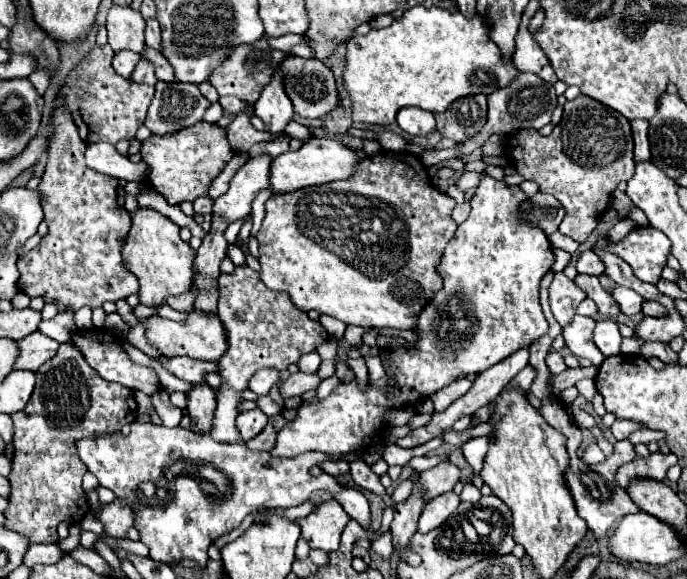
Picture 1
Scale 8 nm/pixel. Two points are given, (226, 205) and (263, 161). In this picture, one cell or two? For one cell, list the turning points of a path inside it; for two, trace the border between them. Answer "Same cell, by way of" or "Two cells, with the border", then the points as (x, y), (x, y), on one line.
Same cell, by way of (227, 206)

